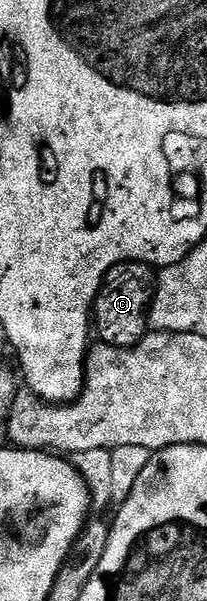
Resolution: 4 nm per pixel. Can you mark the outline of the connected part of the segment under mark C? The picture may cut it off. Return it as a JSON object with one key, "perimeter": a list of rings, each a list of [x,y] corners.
{"perimeter":[[[121,263],[106,274],[106,280],[94,298],[92,323],[96,328],[96,335],[101,342],[113,347],[135,347],[148,334],[148,320],[150,318],[150,303],[154,300],[156,290],[156,271],[148,263]]]}

